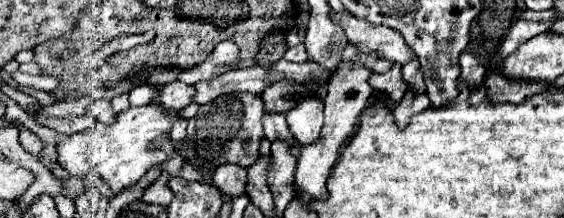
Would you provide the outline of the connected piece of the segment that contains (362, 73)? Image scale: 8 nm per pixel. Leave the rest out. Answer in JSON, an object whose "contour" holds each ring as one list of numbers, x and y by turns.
{"contour":[[347,46,343,52,343,60,339,64,339,72,331,78,329,86,327,86,327,96,325,96,325,124,321,130,321,138,315,144,307,144,301,148,301,156,299,156,299,164,297,164,297,172,295,172,295,184,301,192,305,192,303,196,307,196,307,200,317,200,317,198,327,198,327,178,329,172,339,156,339,148,341,144,345,144,345,140,353,134,357,120,361,116,361,112,367,108,369,98,373,94,373,88,369,86,369,76,371,72,363,66,355,66,351,68,351,58,359,54,359,50,355,46]]}

